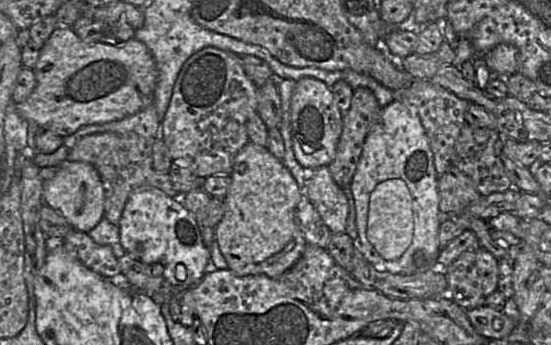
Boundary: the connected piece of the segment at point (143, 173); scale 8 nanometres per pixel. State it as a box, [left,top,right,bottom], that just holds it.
[68,132,183,226]

